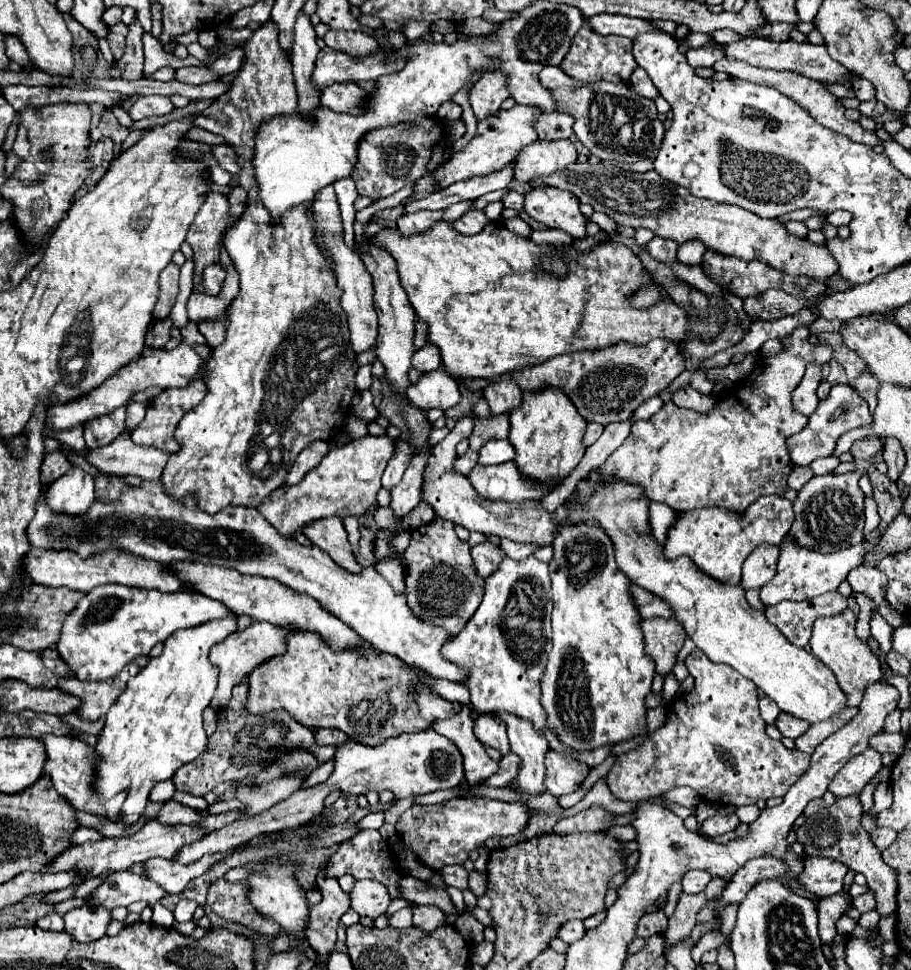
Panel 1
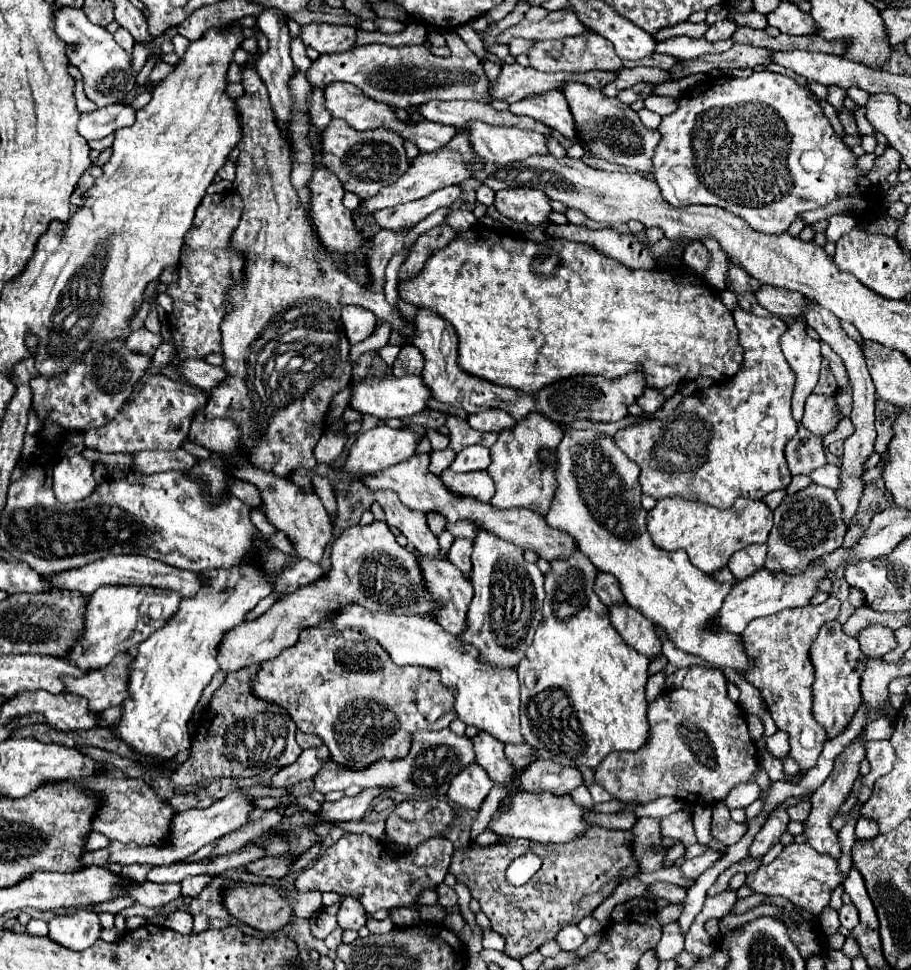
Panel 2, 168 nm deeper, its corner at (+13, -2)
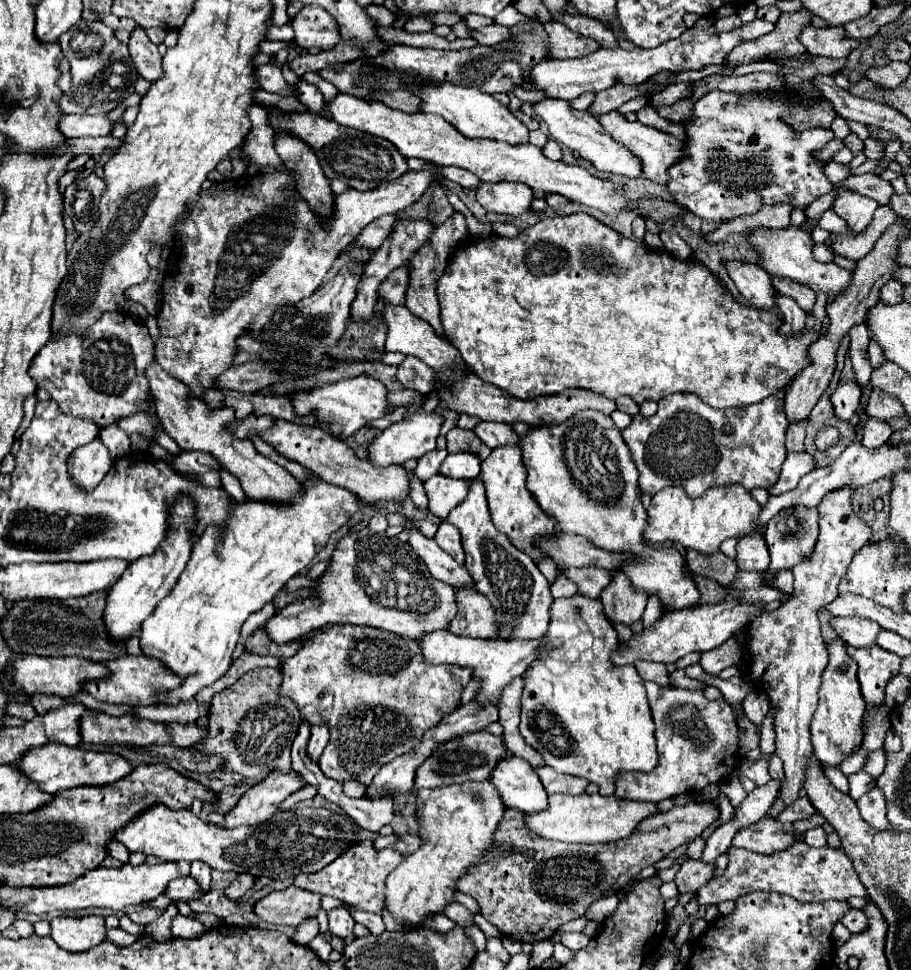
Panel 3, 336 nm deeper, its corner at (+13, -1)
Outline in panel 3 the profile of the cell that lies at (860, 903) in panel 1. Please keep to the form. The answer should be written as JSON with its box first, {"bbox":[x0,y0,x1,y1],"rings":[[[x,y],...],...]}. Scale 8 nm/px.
{"bbox":[842,910,868,934],"rings":[[[852,910],[842,918],[842,924],[852,932],[852,934],[860,934],[864,932],[864,928],[868,928],[868,920],[866,914],[862,910]]]}

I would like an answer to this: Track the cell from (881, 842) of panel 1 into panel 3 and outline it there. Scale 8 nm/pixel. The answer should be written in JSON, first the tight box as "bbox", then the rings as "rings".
{"bbox":[858,788,890,830],"rings":[[[872,788],[868,790],[858,802],[858,810],[862,814],[862,818],[872,824],[878,830],[884,830],[890,826],[888,818],[886,818],[886,800],[884,800],[884,792],[880,792],[880,788]]]}

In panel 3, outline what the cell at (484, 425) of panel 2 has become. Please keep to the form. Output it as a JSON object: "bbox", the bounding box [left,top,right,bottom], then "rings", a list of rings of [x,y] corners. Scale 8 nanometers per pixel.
{"bbox":[474,422,520,450],"rings":[[[480,422],[474,428],[474,432],[492,450],[500,446],[508,446],[508,444],[518,444],[520,440],[508,424],[500,424],[500,422]]]}

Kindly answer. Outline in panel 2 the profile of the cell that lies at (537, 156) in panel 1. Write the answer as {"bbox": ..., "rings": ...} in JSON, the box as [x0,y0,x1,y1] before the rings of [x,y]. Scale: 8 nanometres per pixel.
{"bbox":[464,123,548,165],"rings":[[[470,123],[464,129],[470,131],[472,147],[476,149],[476,153],[494,165],[520,163],[532,155],[546,155],[548,153],[546,137],[536,131],[522,131],[522,129],[514,129],[514,127],[492,127],[492,125],[484,125],[484,123]]]}

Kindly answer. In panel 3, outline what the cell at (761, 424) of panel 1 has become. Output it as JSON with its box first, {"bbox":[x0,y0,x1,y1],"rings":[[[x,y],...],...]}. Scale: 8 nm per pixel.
{"bbox":[622,392,788,498],"rings":[[[678,392],[660,400],[658,412],[654,416],[650,418],[634,416],[632,424],[626,430],[622,430],[622,436],[640,472],[638,484],[644,494],[654,496],[666,486],[682,486],[690,498],[696,498],[702,496],[712,486],[740,484],[746,490],[770,488],[778,480],[786,456],[786,446],[784,446],[786,430],[788,430],[788,420],[784,414],[784,392],[776,392],[758,404],[750,404],[738,410],[736,408],[716,410],[704,404],[696,394]]]}

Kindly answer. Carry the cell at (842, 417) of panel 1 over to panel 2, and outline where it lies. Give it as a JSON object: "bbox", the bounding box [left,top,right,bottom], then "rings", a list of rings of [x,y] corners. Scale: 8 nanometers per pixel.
{"bbox":[786,425,826,475],"rings":[[[798,425],[798,433],[786,445],[786,461],[792,475],[810,475],[810,471],[826,465],[822,441],[824,437],[810,435],[808,429]]]}

